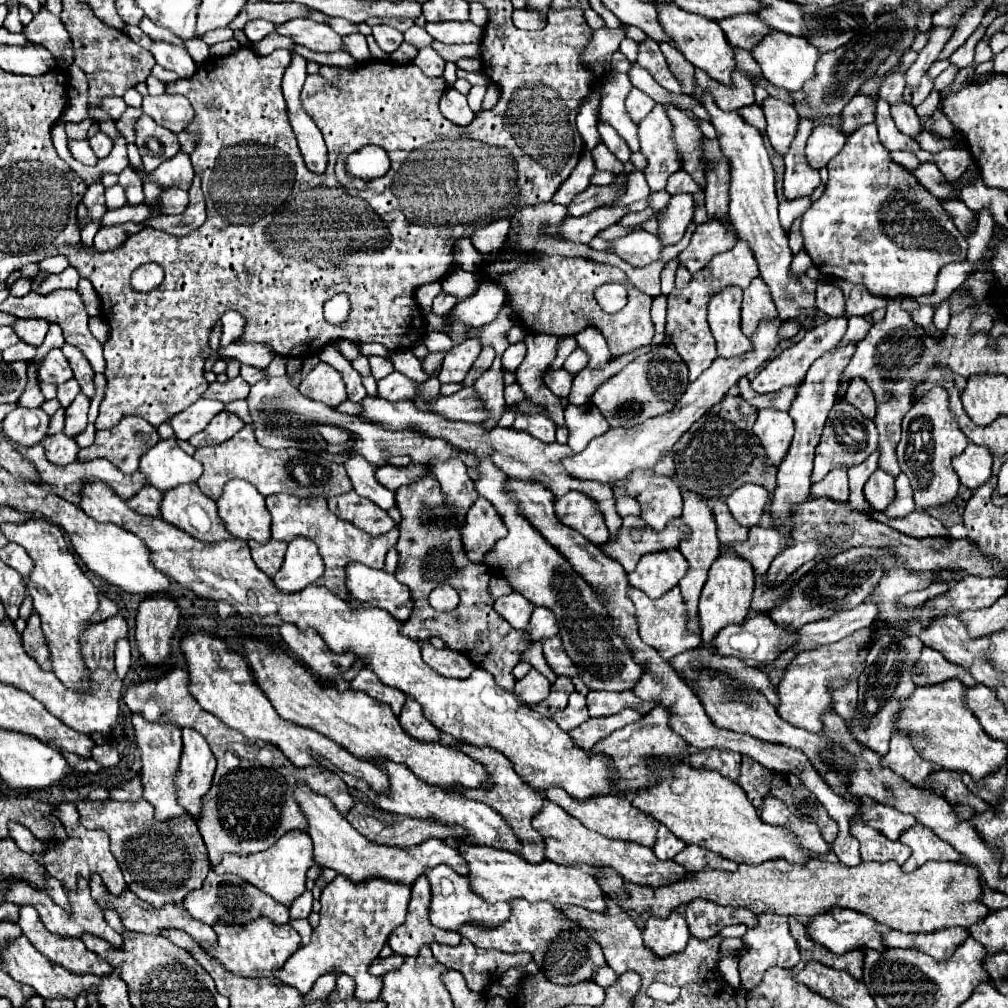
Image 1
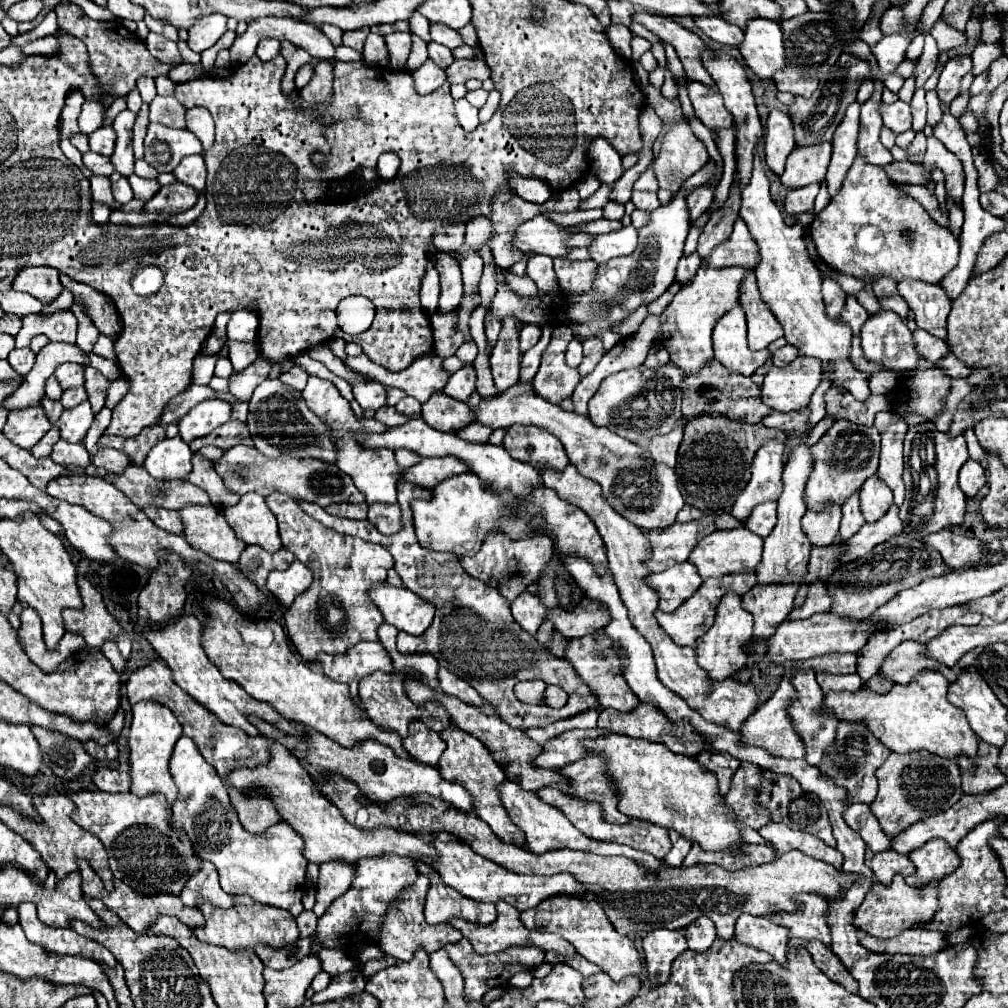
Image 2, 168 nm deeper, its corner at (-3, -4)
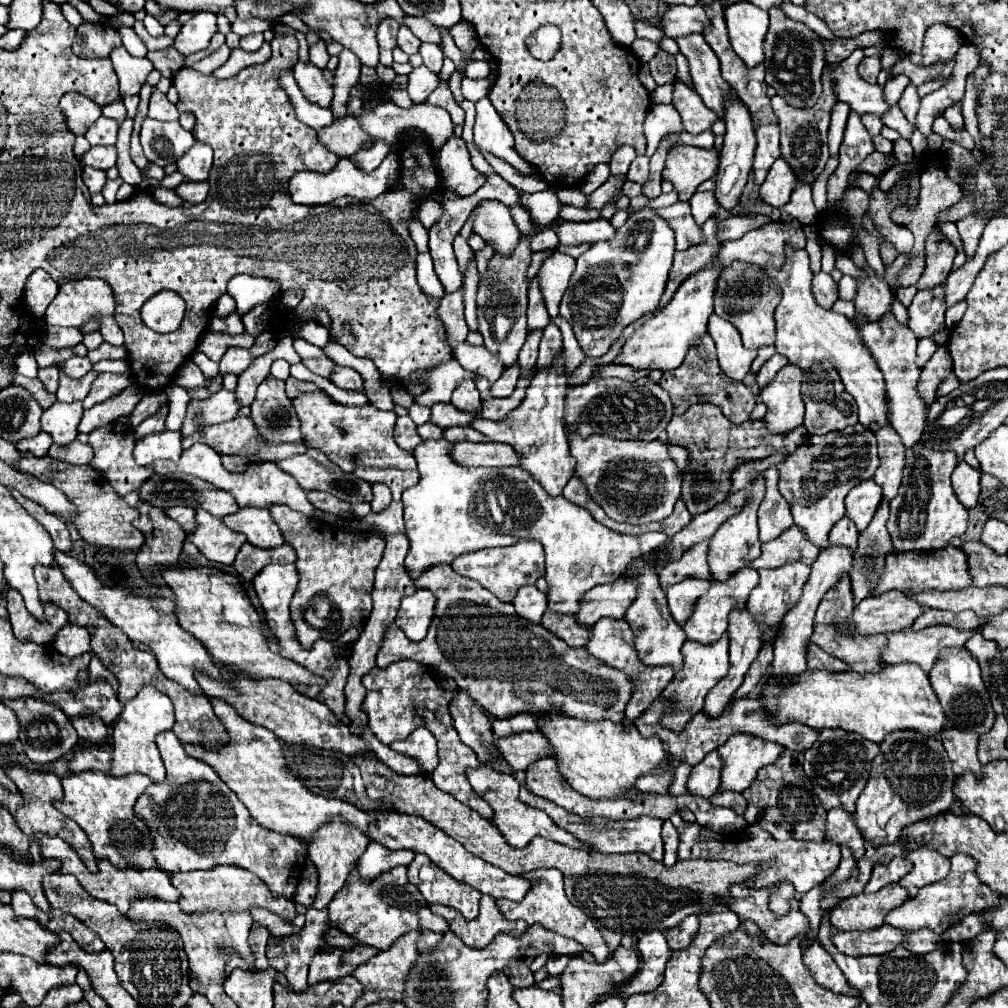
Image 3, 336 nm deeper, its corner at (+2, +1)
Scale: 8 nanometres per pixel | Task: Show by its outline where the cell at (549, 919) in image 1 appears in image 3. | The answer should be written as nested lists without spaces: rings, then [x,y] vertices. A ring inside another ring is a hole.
[[[482,895],[480,899],[480,915],[474,921],[466,921],[456,909],[452,907],[442,907],[442,905],[432,905],[430,907],[436,915],[442,915],[450,931],[454,931],[468,947],[482,949],[494,941],[496,935],[506,933],[512,937],[518,937],[526,933],[526,923],[524,921],[508,921],[502,917],[496,899],[490,895]]]

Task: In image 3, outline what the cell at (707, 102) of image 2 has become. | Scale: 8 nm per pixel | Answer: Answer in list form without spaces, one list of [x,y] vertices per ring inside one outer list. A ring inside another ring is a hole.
[[[680,79],[674,81],[674,101],[672,101],[672,105],[678,109],[678,113],[682,117],[682,125],[690,133],[708,131],[720,119],[718,113],[710,111],[704,105],[702,97],[692,87],[682,83]]]

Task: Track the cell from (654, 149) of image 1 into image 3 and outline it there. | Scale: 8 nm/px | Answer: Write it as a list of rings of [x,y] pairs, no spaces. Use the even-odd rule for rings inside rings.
[[[676,143],[666,155],[662,177],[674,185],[682,201],[688,201],[694,195],[696,187],[714,175],[716,167],[716,149],[708,151],[702,147]]]

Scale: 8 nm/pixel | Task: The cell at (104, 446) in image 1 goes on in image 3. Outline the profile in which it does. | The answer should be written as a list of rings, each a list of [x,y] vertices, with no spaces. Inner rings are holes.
[[[162,409],[162,413],[156,413],[154,417],[148,417],[146,421],[142,421],[138,425],[138,429],[134,431],[134,439],[140,441],[142,437],[150,435],[150,433],[162,433],[164,431],[164,419],[166,419],[168,409]]]

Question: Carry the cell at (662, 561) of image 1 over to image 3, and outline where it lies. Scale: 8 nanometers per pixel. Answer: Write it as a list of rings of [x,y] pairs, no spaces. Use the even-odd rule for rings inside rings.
[[[684,577],[682,581],[664,589],[670,615],[678,625],[682,625],[686,617],[690,617],[690,605],[694,605],[694,601],[706,591],[706,585],[710,585],[710,581],[702,581],[698,577]]]

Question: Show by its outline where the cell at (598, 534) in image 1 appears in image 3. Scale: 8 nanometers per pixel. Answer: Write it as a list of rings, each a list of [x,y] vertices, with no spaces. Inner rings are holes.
[[[446,439],[422,441],[414,451],[414,457],[418,461],[420,481],[416,487],[406,489],[402,495],[406,537],[410,539],[410,549],[406,555],[406,569],[410,577],[418,577],[424,569],[434,565],[452,563],[456,557],[470,551],[496,547],[496,545],[504,547],[520,539],[536,539],[544,545],[546,551],[548,609],[562,615],[574,615],[578,611],[578,601],[588,589],[592,589],[598,583],[614,583],[622,575],[622,569],[626,569],[626,565],[634,557],[654,551],[668,539],[666,533],[644,533],[642,537],[632,537],[610,531],[602,523],[598,523],[586,509],[570,503],[566,497],[548,495],[544,487],[538,481],[534,481],[524,469],[518,467],[466,469],[462,465],[454,465],[454,461],[448,455],[450,445],[452,443]],[[500,515],[504,515],[502,521],[498,521]]]

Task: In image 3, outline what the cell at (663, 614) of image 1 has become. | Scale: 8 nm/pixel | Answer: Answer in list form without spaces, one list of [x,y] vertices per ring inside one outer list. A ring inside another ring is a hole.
[[[744,567],[736,573],[732,573],[728,577],[728,581],[710,581],[710,589],[694,603],[690,619],[682,625],[686,637],[700,641],[700,643],[716,641],[718,635],[722,635],[728,629],[728,613],[730,613],[732,605],[736,605],[738,601],[742,601],[742,605],[744,605],[750,595],[750,589],[754,589],[754,585],[758,585],[758,573],[752,567]]]

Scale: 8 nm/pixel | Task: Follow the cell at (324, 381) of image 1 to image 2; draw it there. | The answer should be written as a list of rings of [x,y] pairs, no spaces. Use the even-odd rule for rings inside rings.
[[[309,378],[307,386],[303,390],[303,400],[307,402],[307,406],[313,414],[323,418],[323,422],[327,422],[327,426],[331,426],[331,440],[337,446],[337,466],[353,478],[355,486],[367,496],[367,504],[397,502],[395,484],[399,480],[399,474],[403,474],[403,470],[407,470],[407,468],[401,468],[395,462],[393,450],[377,450],[377,452],[363,450],[363,446],[359,446],[359,438],[355,438],[355,434],[369,434],[369,432],[379,434],[379,430],[387,430],[387,426],[379,420],[355,418],[349,402],[339,396],[339,390],[331,382],[321,380],[321,378]]]

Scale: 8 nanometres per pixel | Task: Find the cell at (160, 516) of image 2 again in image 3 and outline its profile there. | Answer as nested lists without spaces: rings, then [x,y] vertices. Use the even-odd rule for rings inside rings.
[[[168,507],[164,513],[170,519],[178,521],[186,533],[192,533],[196,529],[194,527],[194,509],[190,509],[190,507]]]

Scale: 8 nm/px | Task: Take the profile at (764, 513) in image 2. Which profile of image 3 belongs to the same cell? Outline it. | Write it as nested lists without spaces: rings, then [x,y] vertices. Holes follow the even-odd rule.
[[[772,465],[766,469],[766,497],[758,509],[760,541],[772,541],[778,537],[778,533],[782,533],[782,529],[788,529],[792,523],[790,505],[786,505],[786,499],[778,491],[778,469]]]

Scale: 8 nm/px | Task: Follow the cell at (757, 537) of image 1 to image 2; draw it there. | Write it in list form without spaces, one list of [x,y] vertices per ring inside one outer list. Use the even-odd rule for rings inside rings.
[[[745,526],[733,528],[733,530],[717,530],[715,534],[709,534],[703,538],[695,550],[689,554],[689,562],[699,570],[701,578],[721,578],[723,574],[735,574],[745,570],[755,570],[763,552],[763,538],[747,530]]]

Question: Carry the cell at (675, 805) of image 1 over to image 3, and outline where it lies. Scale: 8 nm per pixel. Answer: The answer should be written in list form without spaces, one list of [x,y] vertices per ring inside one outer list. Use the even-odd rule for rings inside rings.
[[[562,713],[542,715],[542,733],[554,745],[554,757],[558,759],[560,773],[564,779],[582,795],[600,799],[620,799],[640,795],[636,789],[636,779],[646,773],[664,769],[670,763],[670,753],[666,753],[664,743],[658,737],[642,737],[632,721],[582,721],[572,717],[562,717]]]

